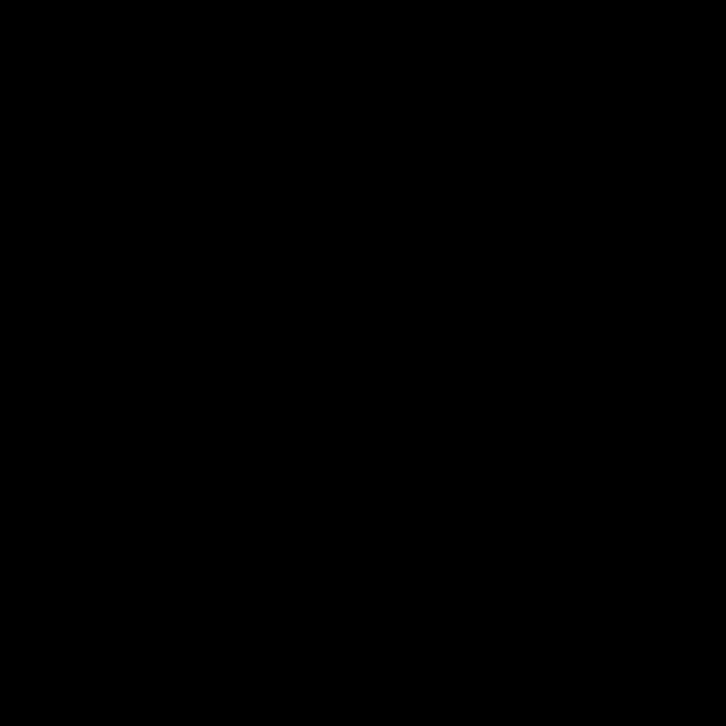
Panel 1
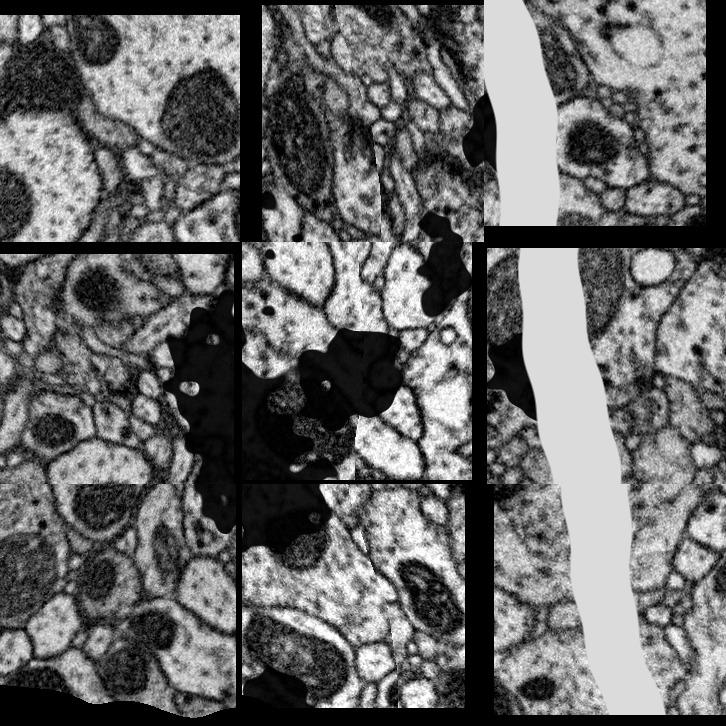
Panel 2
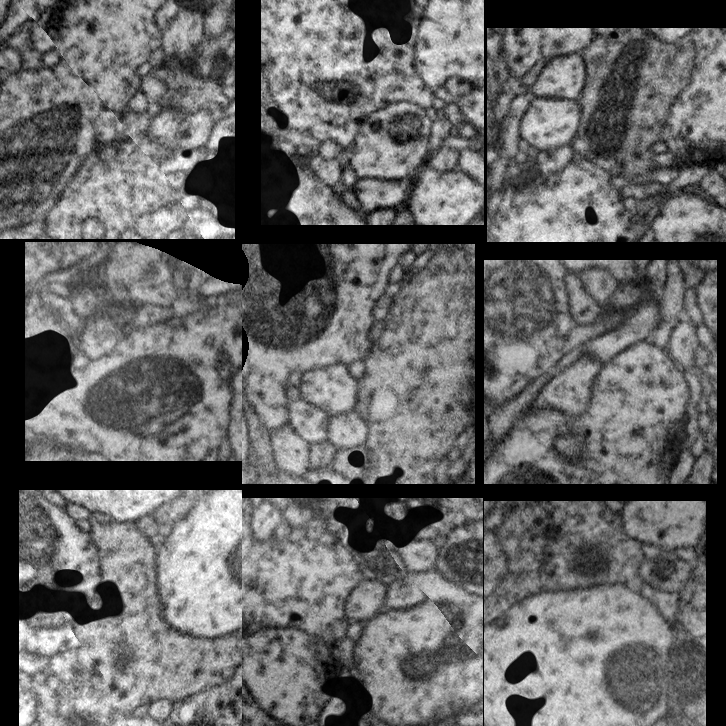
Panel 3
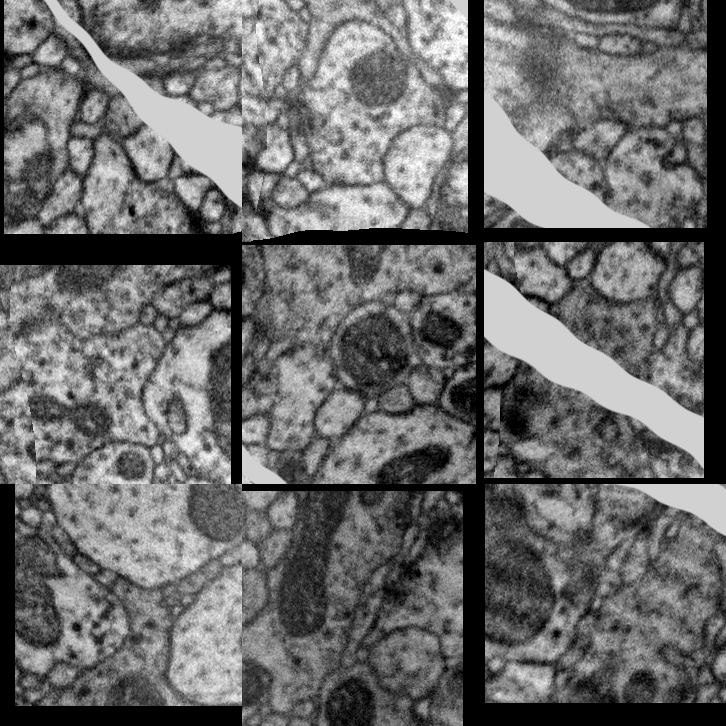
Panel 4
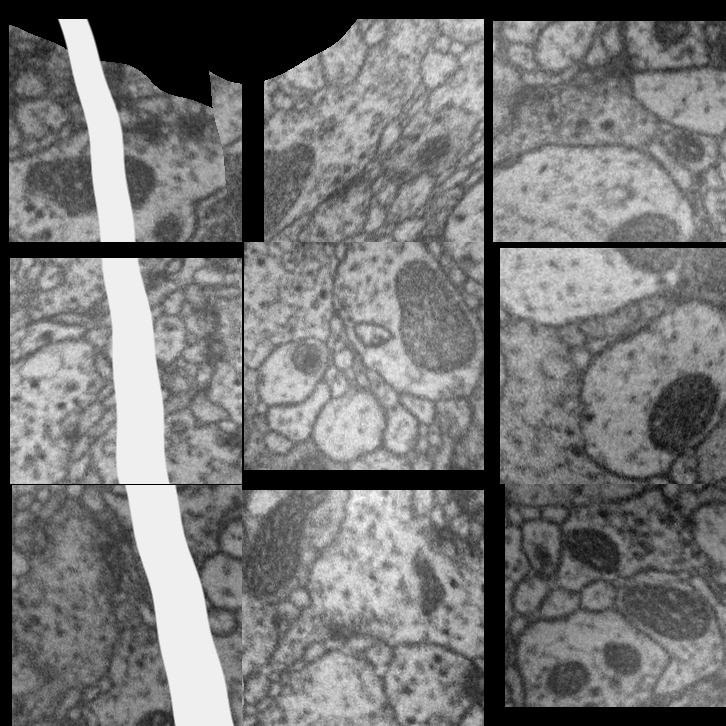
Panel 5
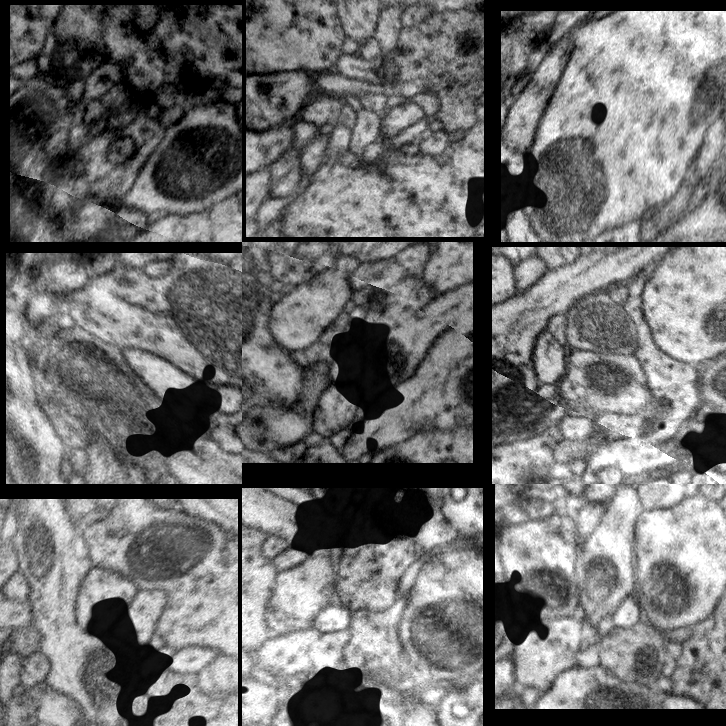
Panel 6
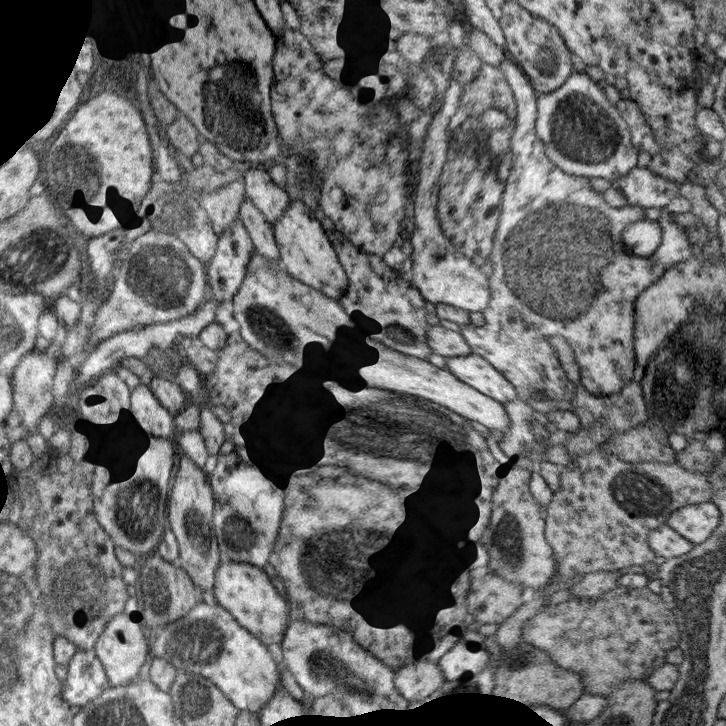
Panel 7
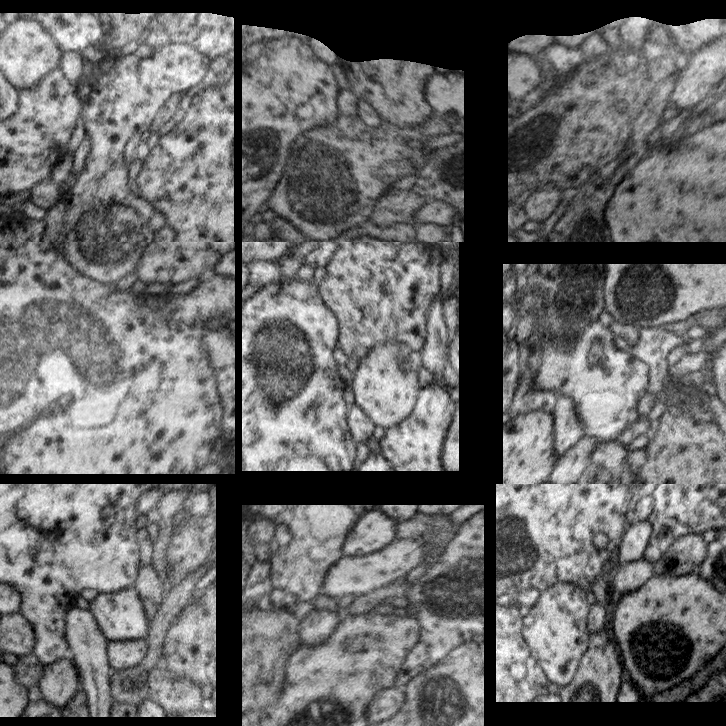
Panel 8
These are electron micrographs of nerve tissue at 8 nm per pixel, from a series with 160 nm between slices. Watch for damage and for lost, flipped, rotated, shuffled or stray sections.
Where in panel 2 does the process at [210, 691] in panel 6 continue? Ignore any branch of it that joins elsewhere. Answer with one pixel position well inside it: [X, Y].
[566, 615]

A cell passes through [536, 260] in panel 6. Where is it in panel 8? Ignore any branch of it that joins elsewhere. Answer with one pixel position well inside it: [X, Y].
[568, 469]

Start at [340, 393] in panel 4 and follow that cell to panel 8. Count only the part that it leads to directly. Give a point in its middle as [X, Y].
[633, 545]

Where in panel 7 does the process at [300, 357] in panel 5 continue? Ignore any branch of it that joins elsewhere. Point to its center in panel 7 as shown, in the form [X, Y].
[440, 277]

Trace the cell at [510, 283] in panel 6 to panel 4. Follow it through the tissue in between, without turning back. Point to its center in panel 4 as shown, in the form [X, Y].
[628, 268]

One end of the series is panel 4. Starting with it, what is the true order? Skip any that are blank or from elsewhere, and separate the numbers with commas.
4, 3, 5, 8, 2, 7, 6

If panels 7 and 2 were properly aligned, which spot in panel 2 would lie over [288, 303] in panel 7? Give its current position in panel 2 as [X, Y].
[256, 292]

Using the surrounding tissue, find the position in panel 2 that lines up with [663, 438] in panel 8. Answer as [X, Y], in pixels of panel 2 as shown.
[151, 279]

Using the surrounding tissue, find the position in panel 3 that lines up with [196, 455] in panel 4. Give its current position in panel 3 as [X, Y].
[469, 115]

